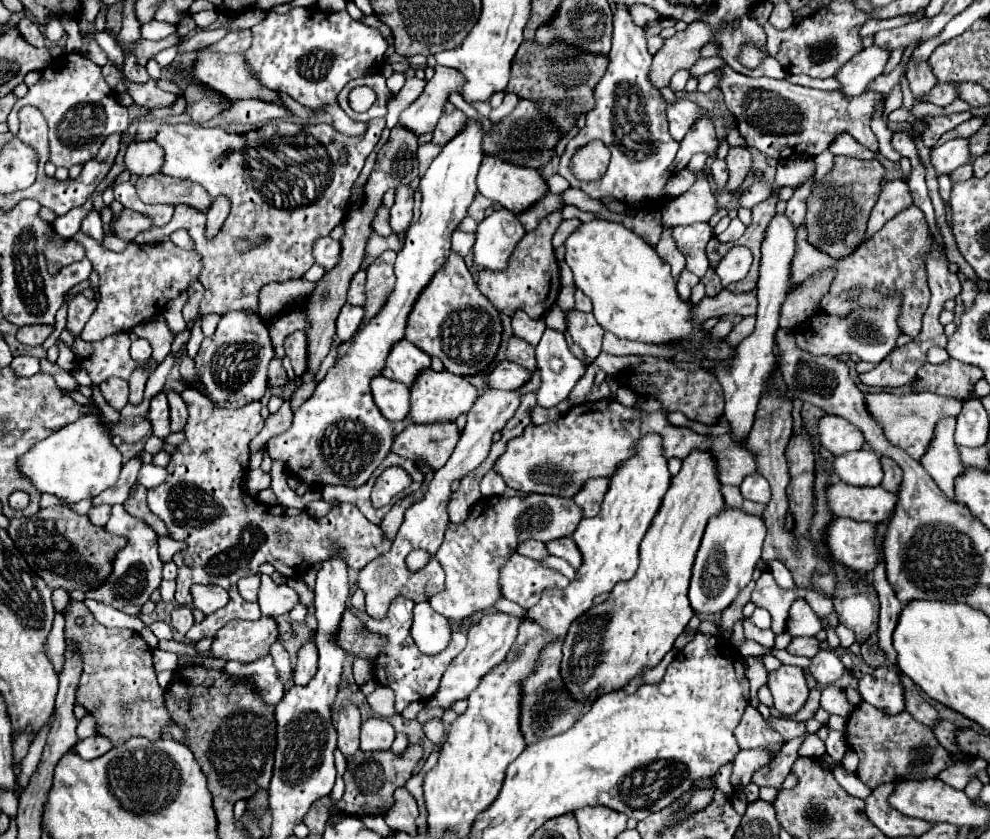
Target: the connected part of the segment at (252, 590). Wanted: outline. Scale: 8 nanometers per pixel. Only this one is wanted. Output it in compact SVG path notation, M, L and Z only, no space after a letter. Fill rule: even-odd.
M248 576L248 578L242 578L238 582L238 592L244 600L248 602L256 602L258 600L258 586L260 586L260 576Z

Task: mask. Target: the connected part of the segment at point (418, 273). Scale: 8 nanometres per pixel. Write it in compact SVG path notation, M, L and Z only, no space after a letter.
M468 120L454 140L450 140L432 160L420 180L420 220L408 228L406 244L396 260L394 294L376 318L364 324L342 362L328 370L324 380L318 382L314 394L294 412L292 428L268 440L268 454L276 460L284 460L288 472L306 480L312 488L320 488L322 484L344 484L350 488L362 486L392 446L394 430L372 400L370 380L382 372L390 348L402 340L408 312L418 294L448 258L450 236L466 216L466 208L478 192L476 174L484 156L482 136L484 130L480 122Z

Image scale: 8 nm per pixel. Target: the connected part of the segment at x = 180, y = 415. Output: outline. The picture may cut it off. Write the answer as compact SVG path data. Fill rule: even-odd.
M166 390L168 402L170 402L170 430L178 432L184 430L186 420L188 420L188 408L184 404L184 400L180 398L180 394L176 390Z

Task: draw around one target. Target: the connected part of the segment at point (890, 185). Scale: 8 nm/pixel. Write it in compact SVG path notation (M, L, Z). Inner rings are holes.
M904 180L884 182L880 198L878 198L876 206L872 208L864 240L868 240L872 234L876 234L888 220L892 220L898 212L902 212L908 206L912 206L912 194L906 188Z

